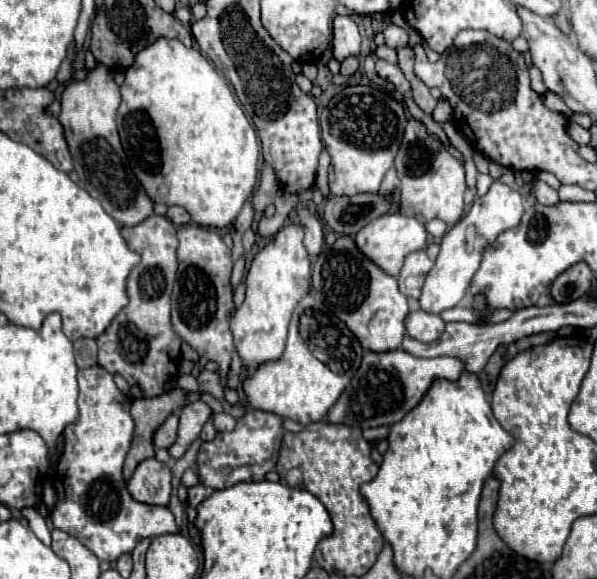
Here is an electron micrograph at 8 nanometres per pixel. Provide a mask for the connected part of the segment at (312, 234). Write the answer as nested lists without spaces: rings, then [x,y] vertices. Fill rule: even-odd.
[[[299,207],[297,217],[299,217],[299,221],[301,221],[303,229],[305,229],[309,255],[319,255],[321,245],[323,245],[323,223],[307,207]]]

